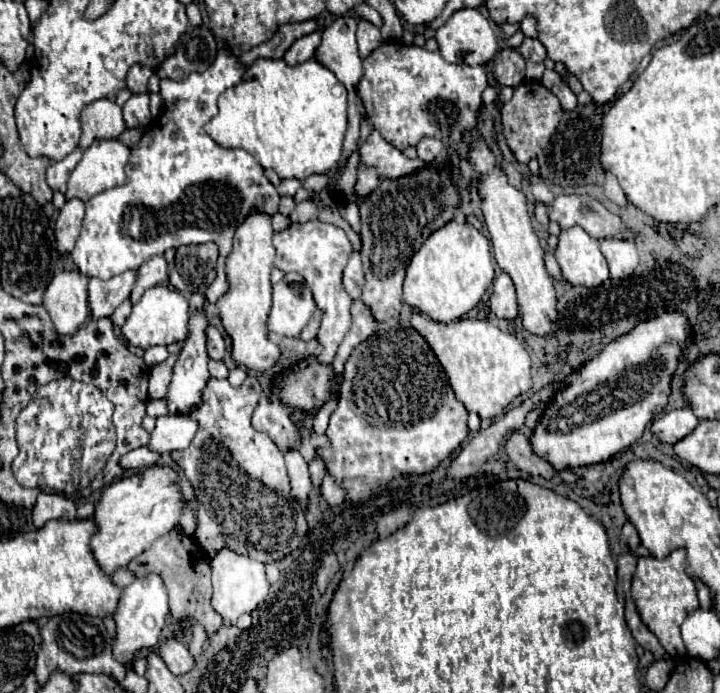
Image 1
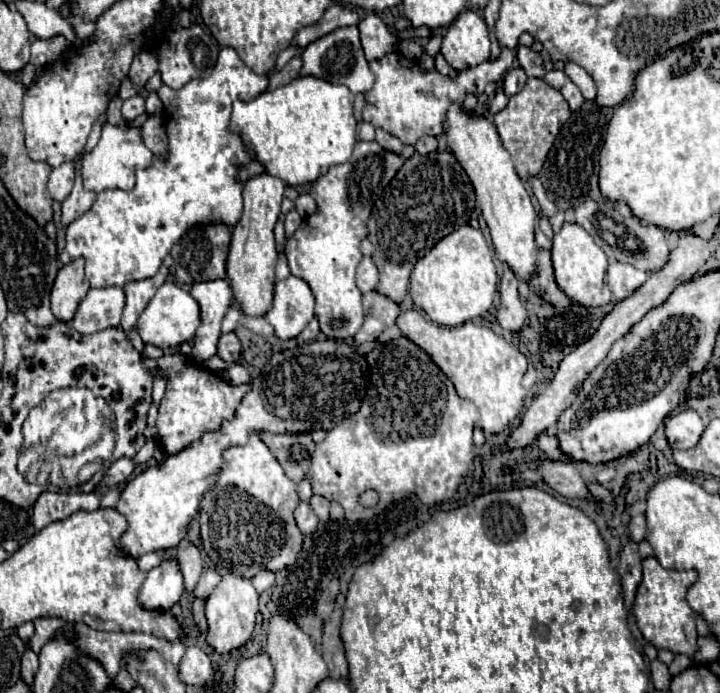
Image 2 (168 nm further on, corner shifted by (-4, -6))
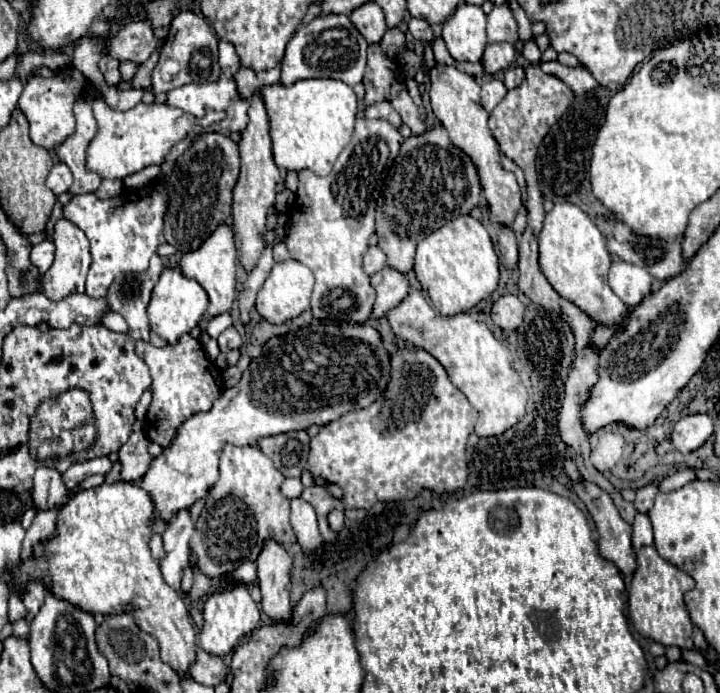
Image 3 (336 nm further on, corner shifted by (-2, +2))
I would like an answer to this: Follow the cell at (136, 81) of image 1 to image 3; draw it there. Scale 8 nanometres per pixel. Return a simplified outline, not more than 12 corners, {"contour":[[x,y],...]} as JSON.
{"contour":[[127,23],[109,41],[109,55],[145,63],[157,49],[147,23]]}

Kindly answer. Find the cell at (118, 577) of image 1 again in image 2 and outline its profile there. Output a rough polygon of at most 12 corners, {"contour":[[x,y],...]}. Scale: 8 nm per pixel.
{"contour":[[145,553],[139,559],[143,571],[151,571],[161,563],[157,553]]}

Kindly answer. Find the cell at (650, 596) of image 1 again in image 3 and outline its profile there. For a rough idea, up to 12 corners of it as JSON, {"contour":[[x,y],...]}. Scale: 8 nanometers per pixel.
{"contour":[[637,551],[629,589],[633,627],[661,645],[693,649],[683,593],[695,581]]}

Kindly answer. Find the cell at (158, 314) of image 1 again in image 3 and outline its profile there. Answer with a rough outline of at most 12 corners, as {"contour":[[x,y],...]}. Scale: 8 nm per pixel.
{"contour":[[163,269],[147,307],[151,329],[177,343],[201,323],[209,297]]}

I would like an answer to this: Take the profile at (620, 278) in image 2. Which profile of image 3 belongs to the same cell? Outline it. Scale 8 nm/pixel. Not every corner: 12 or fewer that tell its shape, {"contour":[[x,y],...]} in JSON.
{"contour":[[613,257],[609,285],[629,307],[651,293],[645,267]]}

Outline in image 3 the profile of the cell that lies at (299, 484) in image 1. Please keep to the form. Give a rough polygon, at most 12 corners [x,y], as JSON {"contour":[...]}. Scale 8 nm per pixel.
{"contour":[[291,499],[291,527],[303,551],[323,543],[313,507]]}

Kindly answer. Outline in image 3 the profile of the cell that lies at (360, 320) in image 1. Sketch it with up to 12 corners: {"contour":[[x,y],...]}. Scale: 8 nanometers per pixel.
{"contour":[[391,267],[375,273],[371,319],[395,309],[409,291],[407,277]]}

